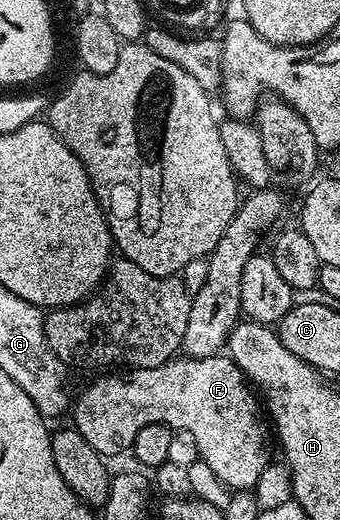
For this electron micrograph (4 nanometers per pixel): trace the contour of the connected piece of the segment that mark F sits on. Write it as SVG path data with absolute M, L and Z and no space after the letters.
M225 354L218 356L210 356L209 358L197 359L195 357L177 356L173 360L169 360L166 364L162 364L161 367L147 367L125 370L122 372L111 372L105 375L103 378L97 379L93 384L89 385L81 394L77 396L74 401L71 415L73 414L73 426L78 430L86 442L93 446L93 450L97 450L100 456L104 458L112 458L123 451L127 452L133 445L133 442L139 434L139 431L145 426L149 426L151 423L166 424L172 431L187 432L194 440L199 453L198 457L206 462L206 465L213 470L213 474L217 478L221 479L221 482L231 489L232 491L248 491L254 489L257 479L261 476L265 466L271 463L271 432L268 425L261 420L259 414L259 408L261 412L261 404L256 398L251 395L252 389L248 382L246 375L240 370L239 367L231 360L231 358Z

